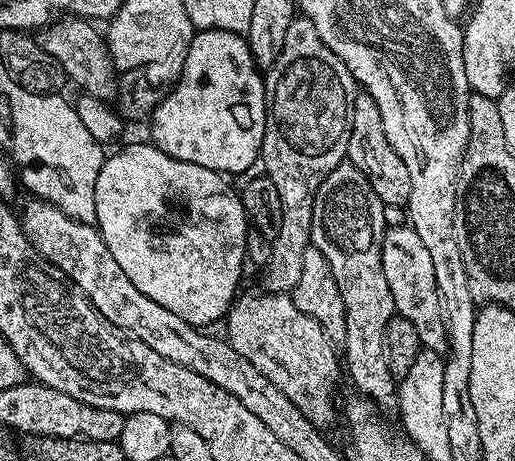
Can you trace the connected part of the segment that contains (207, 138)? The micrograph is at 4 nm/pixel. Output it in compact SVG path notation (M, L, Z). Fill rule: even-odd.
M197 31L193 36L181 76L151 116L151 142L172 159L203 165L226 177L237 177L259 159L265 132L265 80L251 57L244 34L236 31Z

